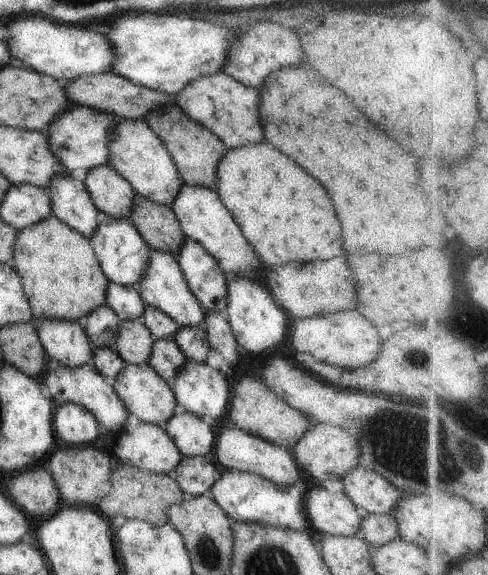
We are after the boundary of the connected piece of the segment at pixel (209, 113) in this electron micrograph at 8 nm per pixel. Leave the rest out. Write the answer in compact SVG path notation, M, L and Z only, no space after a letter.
M213 72L209 76L193 80L185 88L181 88L181 92L177 92L175 98L179 108L191 120L208 128L227 148L265 142L263 127L258 117L259 92L224 72Z

